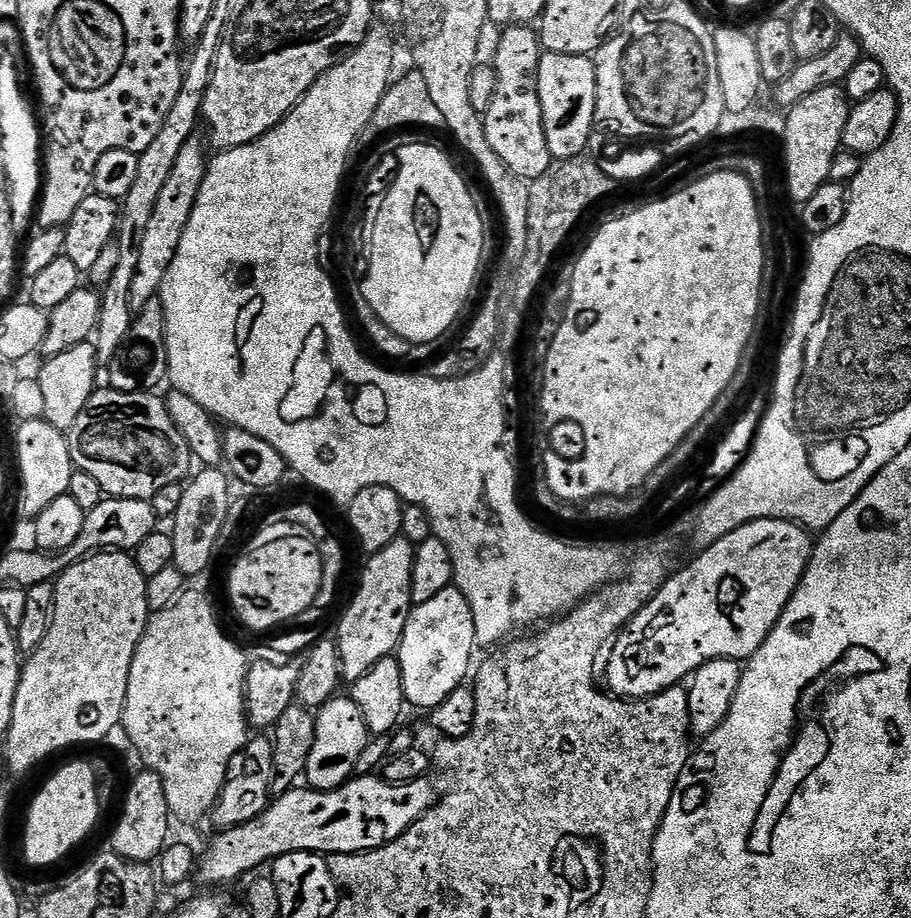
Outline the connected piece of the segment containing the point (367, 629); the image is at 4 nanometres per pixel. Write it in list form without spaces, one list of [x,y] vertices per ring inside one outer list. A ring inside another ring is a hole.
[[[403,538],[392,540],[381,552],[367,557],[368,565],[360,576],[360,589],[348,604],[334,639],[340,652],[340,675],[345,681],[355,682],[381,664],[399,649],[406,630],[408,615],[412,613],[412,571],[416,548]]]

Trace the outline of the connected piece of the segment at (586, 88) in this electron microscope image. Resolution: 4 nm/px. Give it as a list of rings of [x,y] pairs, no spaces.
[[[545,51],[540,57],[538,70],[538,98],[542,102],[542,122],[546,126],[546,142],[553,161],[574,160],[585,155],[592,140],[596,122],[596,65],[588,56],[558,54]]]

